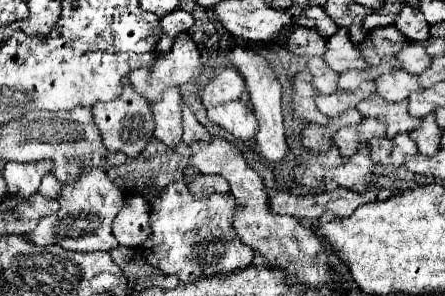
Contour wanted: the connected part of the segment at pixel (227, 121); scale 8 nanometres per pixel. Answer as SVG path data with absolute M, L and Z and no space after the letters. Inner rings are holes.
M229 101L225 105L213 105L207 109L209 121L221 125L229 133L233 133L237 139L253 139L257 135L257 119L253 117L251 107L243 101Z

